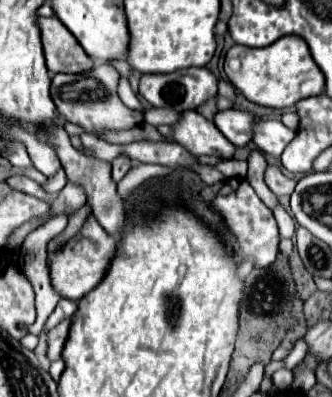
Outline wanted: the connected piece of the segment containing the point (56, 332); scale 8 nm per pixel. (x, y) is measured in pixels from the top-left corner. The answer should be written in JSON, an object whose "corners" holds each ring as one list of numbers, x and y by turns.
{"corners":[[66,318,48,334,48,358,50,360,60,358,66,338,68,338,68,332,70,332,70,326,72,326,72,318]]}

